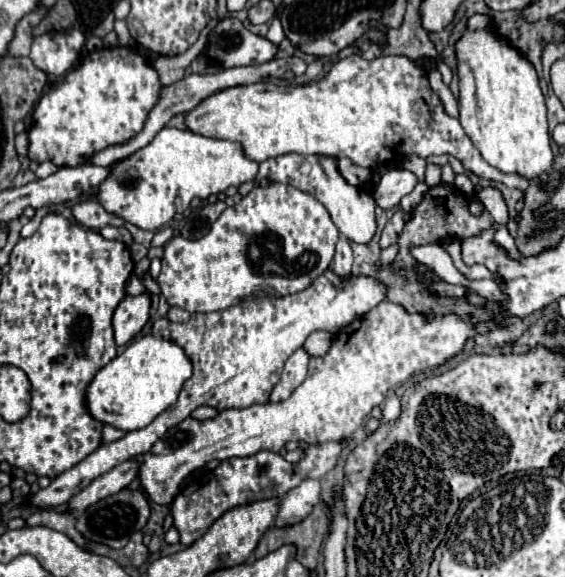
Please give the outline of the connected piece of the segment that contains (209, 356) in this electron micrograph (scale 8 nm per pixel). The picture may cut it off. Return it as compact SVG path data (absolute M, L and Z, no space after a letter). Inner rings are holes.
M331 270L317 276L311 286L297 294L287 294L281 298L251 298L243 300L237 306L227 310L199 314L195 312L187 324L173 324L167 318L157 318L153 322L153 336L173 340L177 346L189 354L193 362L193 376L183 384L177 402L161 412L149 426L141 430L127 432L123 438L101 444L95 452L91 452L85 460L77 466L65 470L51 484L35 494L27 496L23 506L35 508L51 508L65 504L73 494L81 492L89 486L91 480L109 472L111 468L119 466L121 462L145 454L151 446L171 428L177 426L181 420L191 416L191 412L199 406L213 406L217 410L227 408L245 408L257 402L267 402L273 386L281 378L281 370L285 360L303 346L305 338L315 330L339 332L343 326L353 322L355 318L367 314L385 298L385 286L379 284L375 278L339 278Z

